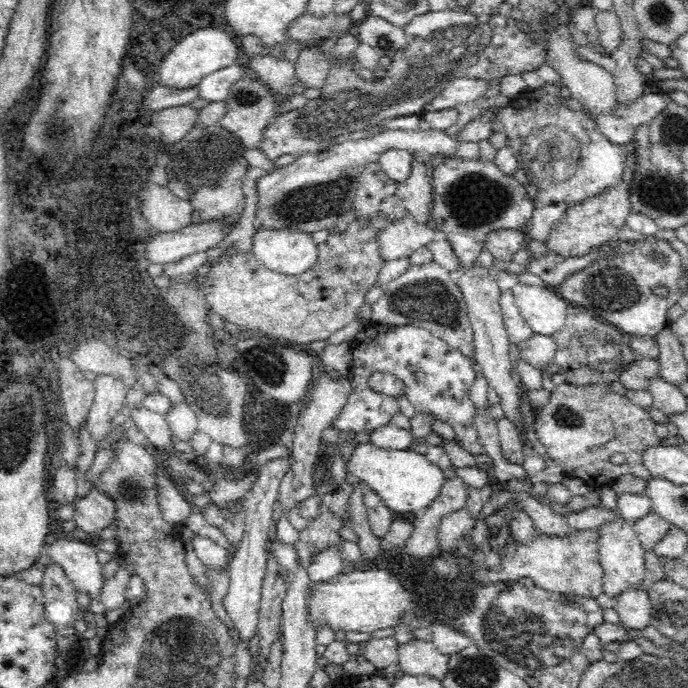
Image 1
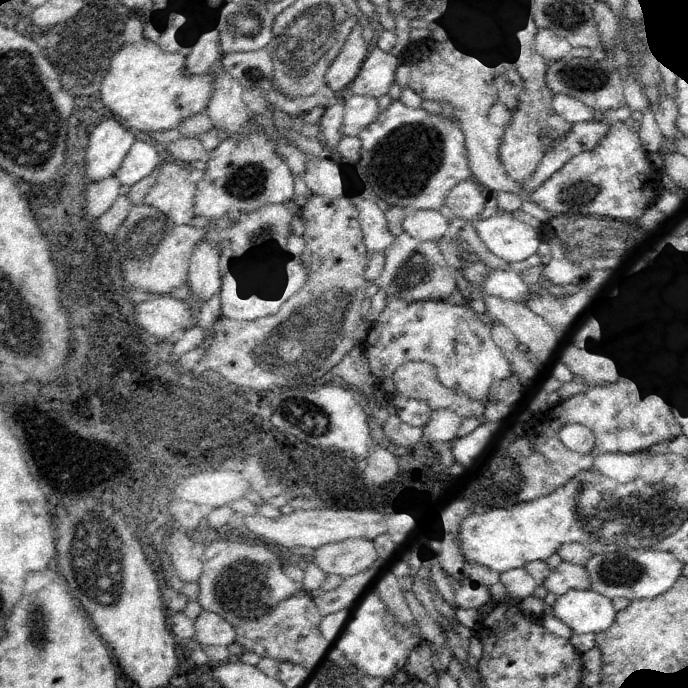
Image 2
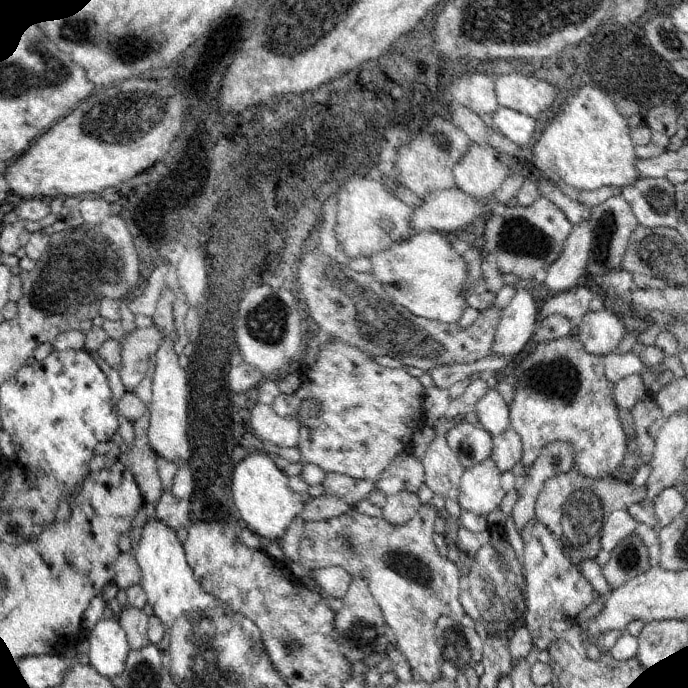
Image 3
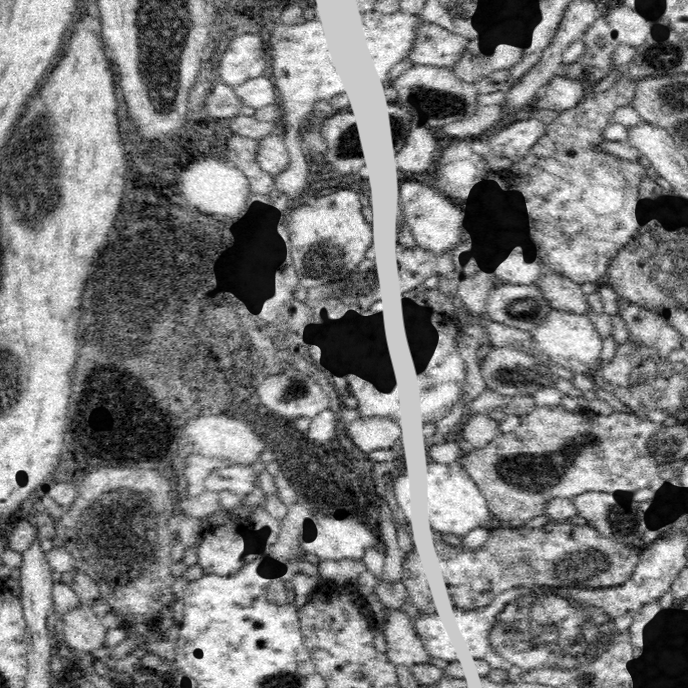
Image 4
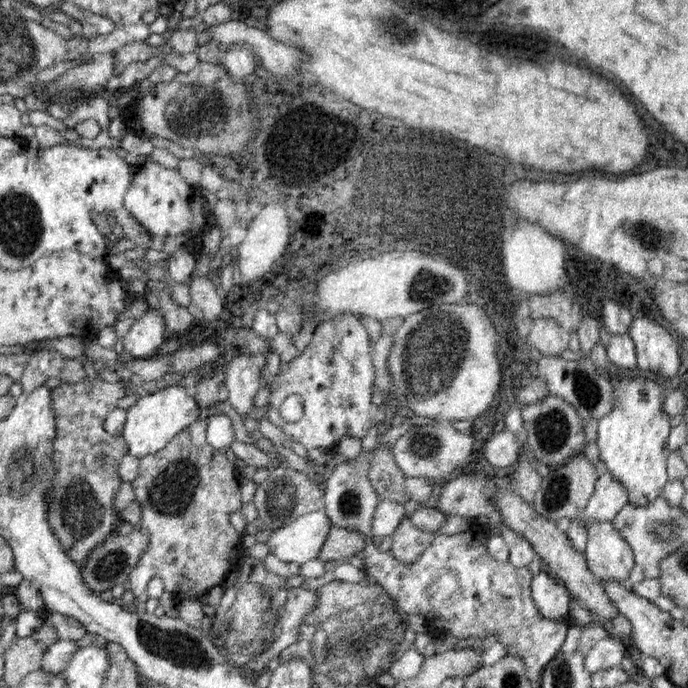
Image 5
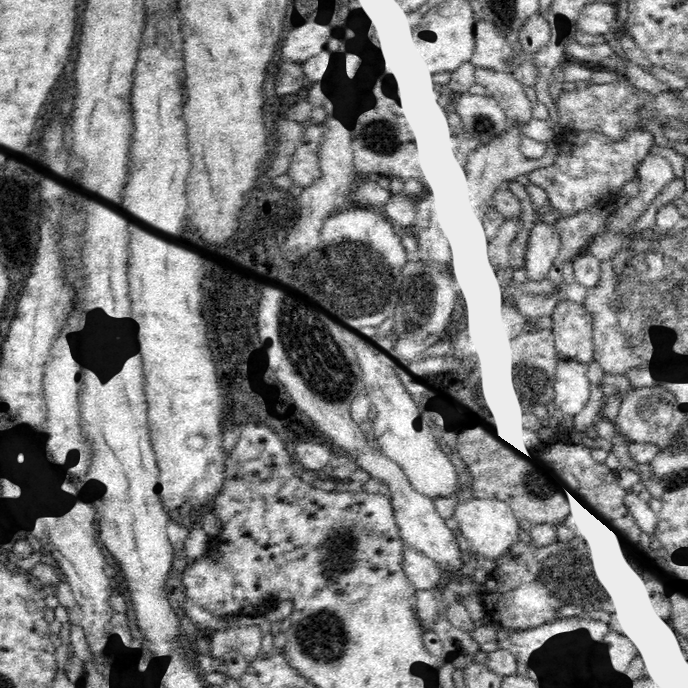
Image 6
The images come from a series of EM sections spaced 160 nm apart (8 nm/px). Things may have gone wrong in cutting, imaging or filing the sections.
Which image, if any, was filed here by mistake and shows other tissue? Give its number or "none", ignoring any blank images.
none

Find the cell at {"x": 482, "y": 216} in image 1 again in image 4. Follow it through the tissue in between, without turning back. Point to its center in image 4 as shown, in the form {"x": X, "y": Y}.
{"x": 588, "y": 202}

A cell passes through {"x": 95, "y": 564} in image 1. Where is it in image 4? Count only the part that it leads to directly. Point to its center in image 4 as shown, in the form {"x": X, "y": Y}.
{"x": 83, "y": 633}

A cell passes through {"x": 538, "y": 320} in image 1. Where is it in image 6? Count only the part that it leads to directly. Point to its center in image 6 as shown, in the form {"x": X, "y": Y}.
{"x": 572, "y": 386}

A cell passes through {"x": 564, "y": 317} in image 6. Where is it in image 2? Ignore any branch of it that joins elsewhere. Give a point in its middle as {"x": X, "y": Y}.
{"x": 466, "y": 202}

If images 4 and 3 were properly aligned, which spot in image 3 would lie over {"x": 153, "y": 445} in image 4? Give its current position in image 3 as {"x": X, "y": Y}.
{"x": 160, "y": 255}

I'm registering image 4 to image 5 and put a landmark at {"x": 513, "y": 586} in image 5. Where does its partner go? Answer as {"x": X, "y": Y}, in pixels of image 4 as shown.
{"x": 575, "y": 130}

